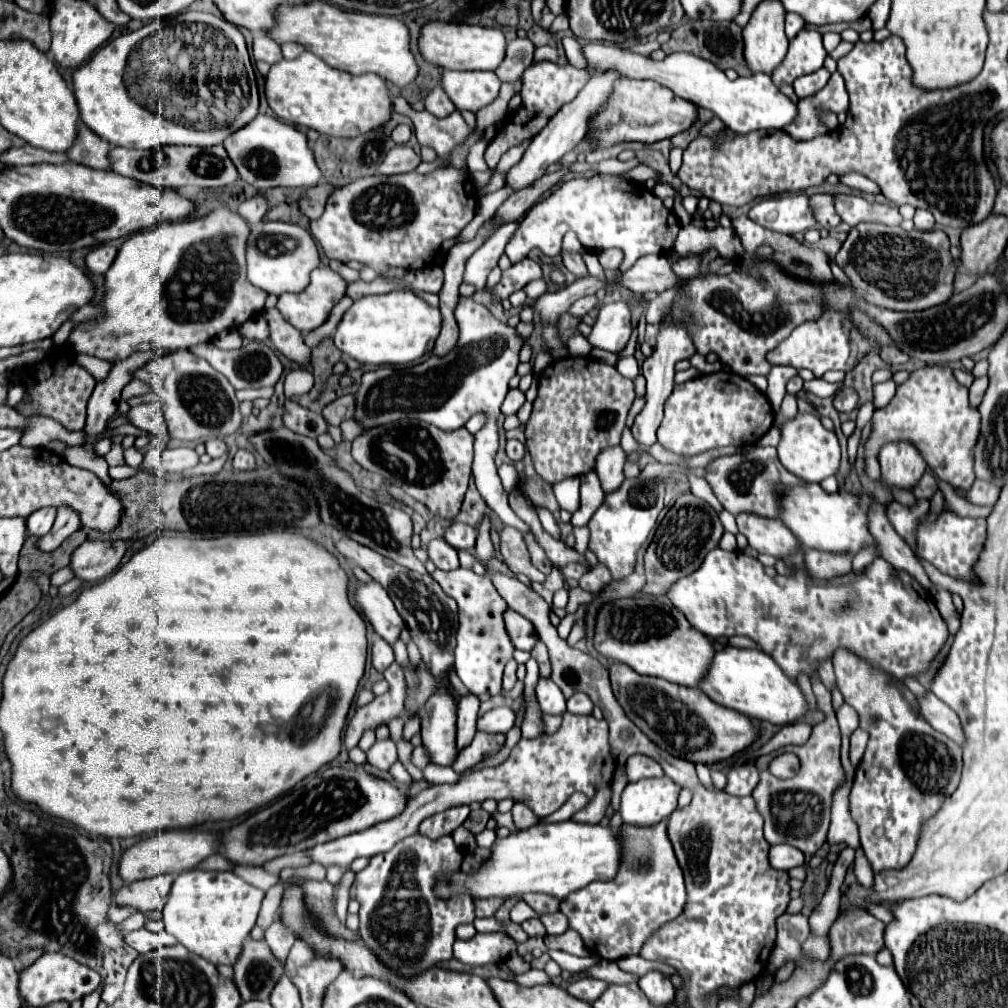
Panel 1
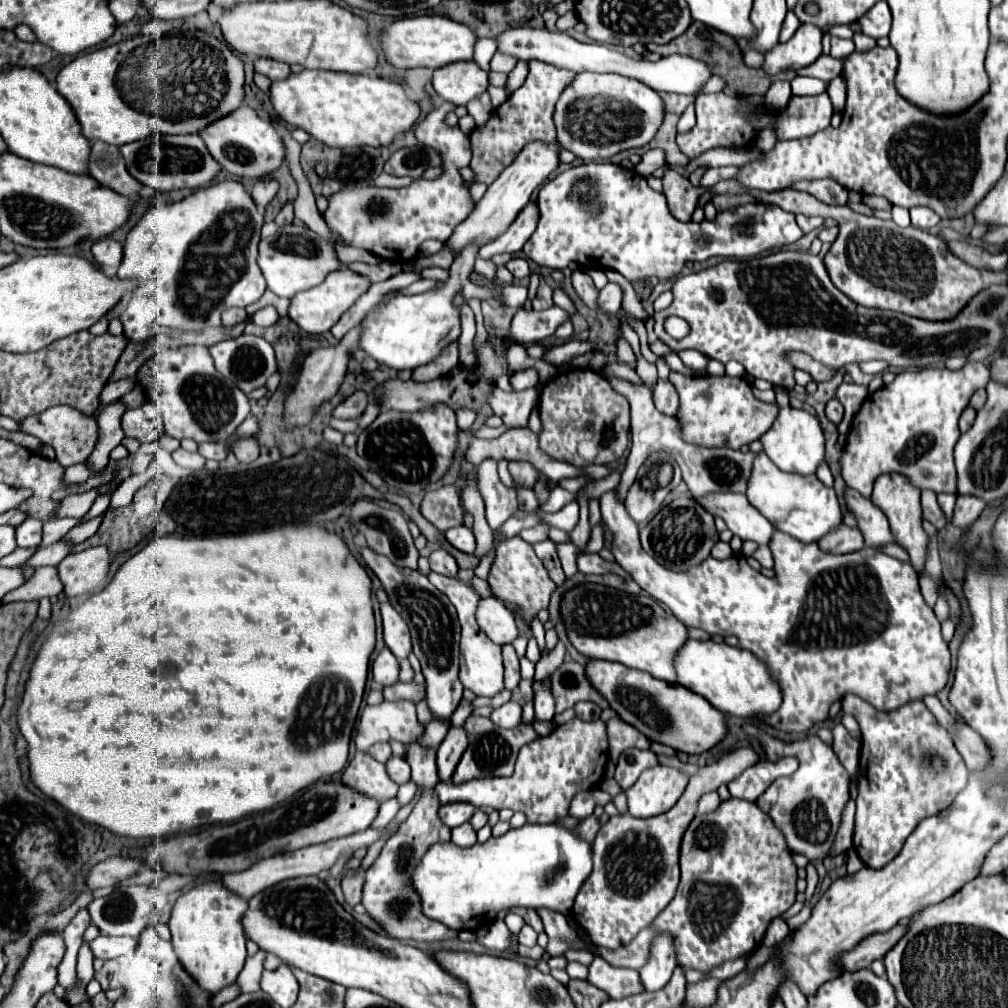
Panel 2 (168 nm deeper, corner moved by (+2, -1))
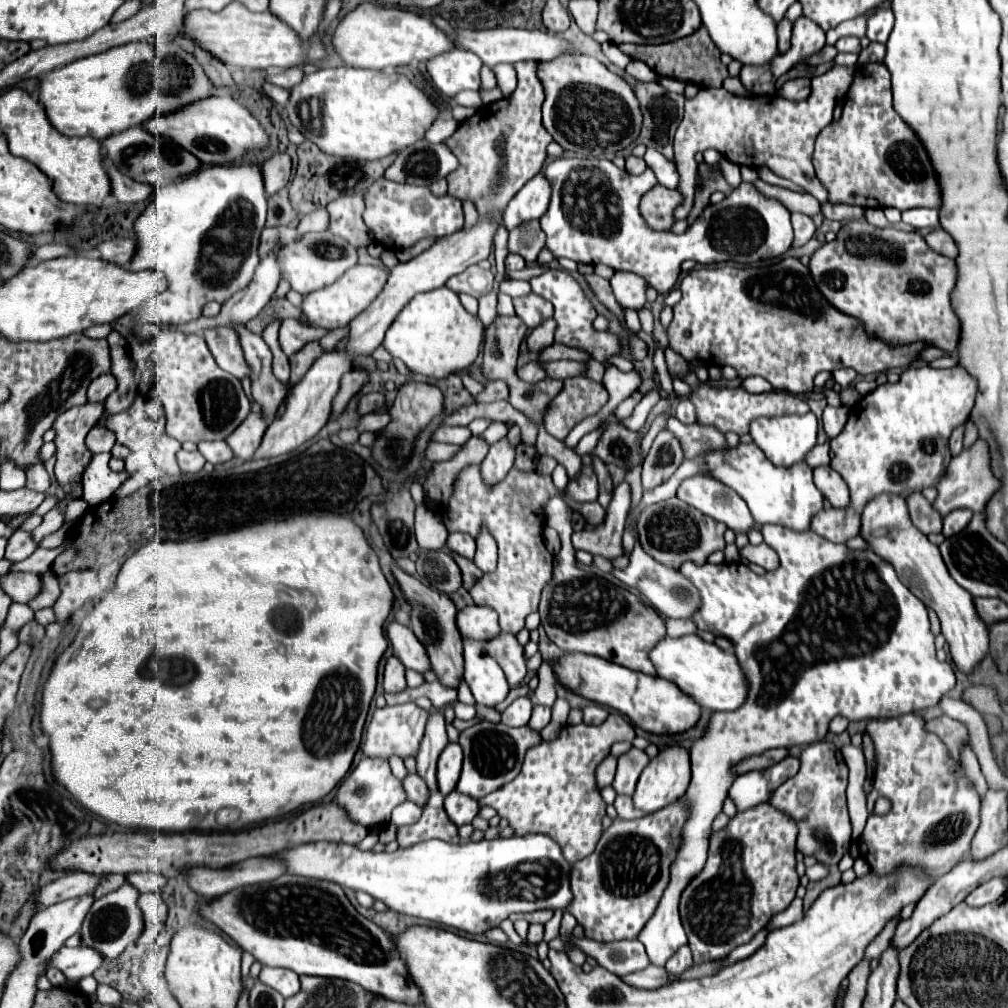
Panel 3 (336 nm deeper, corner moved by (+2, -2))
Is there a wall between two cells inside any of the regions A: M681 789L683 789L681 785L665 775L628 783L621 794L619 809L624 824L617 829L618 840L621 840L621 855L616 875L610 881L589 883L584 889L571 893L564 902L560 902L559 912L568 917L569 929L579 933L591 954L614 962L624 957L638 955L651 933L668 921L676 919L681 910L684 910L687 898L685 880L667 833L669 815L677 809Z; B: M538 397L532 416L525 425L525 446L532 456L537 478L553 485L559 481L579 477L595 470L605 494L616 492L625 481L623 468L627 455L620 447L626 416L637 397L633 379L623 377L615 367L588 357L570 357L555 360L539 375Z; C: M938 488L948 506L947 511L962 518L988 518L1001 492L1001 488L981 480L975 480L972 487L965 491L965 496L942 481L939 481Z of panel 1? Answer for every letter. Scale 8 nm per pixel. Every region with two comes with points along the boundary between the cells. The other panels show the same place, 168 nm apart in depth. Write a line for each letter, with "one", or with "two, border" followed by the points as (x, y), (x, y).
A: two, border (668, 818), (665, 817), (647, 826), (624, 824)
B: two, border (619, 446), (606, 448), (596, 458), (595, 469)
C: two, border (965, 496), (968, 501), (974, 504), (992, 508)

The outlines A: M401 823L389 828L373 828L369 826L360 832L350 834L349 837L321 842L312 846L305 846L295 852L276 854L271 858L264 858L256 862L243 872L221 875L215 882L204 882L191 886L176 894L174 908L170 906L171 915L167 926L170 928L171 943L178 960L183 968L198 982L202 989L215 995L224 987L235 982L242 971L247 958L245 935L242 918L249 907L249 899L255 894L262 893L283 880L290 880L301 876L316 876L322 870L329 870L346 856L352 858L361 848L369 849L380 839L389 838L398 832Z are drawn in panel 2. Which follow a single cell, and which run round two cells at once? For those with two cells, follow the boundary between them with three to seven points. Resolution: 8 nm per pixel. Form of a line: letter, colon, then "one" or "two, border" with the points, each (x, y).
A: two, border (220, 878), (233, 892), (248, 899)

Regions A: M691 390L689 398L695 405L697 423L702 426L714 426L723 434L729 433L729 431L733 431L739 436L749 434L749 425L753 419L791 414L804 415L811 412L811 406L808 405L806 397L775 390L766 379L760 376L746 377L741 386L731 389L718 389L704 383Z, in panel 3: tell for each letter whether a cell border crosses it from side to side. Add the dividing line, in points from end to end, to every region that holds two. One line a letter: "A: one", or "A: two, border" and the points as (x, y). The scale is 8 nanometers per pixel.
A: two, border (741, 386), (753, 393), (772, 388)

